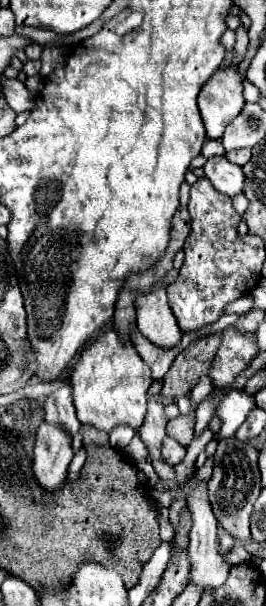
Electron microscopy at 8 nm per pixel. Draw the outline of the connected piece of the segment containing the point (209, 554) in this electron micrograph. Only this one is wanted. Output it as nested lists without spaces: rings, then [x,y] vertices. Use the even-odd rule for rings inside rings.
[[[198,482],[192,486],[192,492],[188,494],[190,500],[190,512],[192,512],[192,530],[190,530],[190,560],[192,560],[192,572],[190,572],[190,582],[202,586],[204,590],[218,588],[226,582],[230,564],[222,560],[218,552],[218,536],[216,536],[216,516],[212,514],[212,506],[208,502],[208,484]]]

